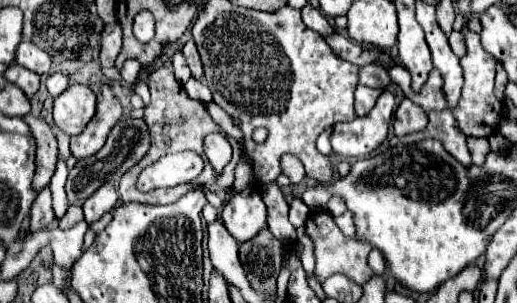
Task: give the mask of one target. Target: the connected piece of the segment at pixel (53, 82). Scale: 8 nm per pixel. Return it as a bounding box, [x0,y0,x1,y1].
[45,73,69,97]

